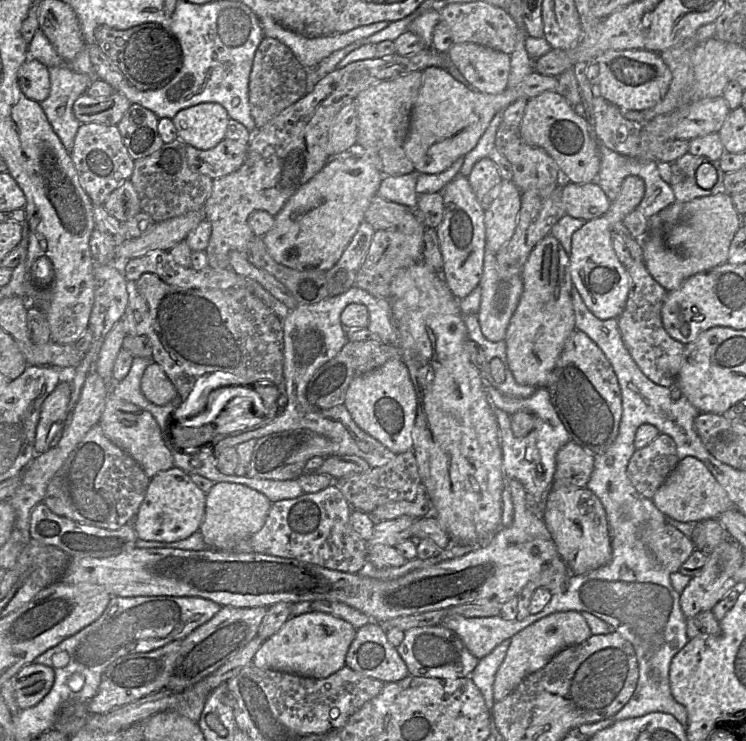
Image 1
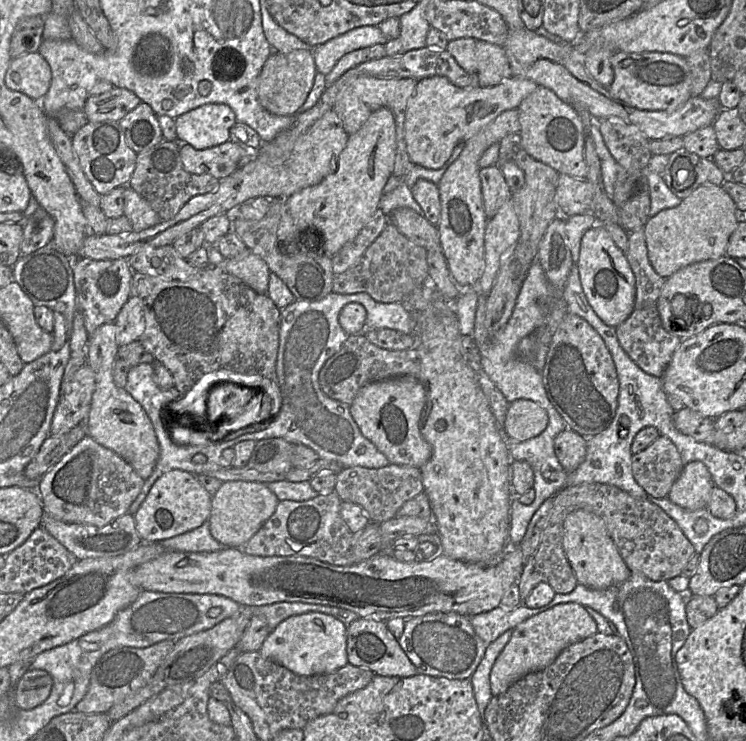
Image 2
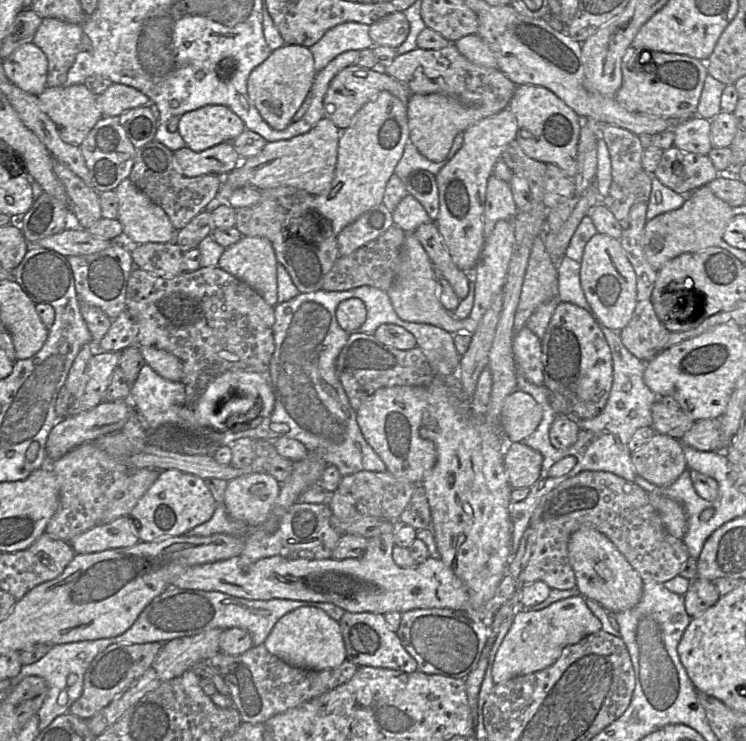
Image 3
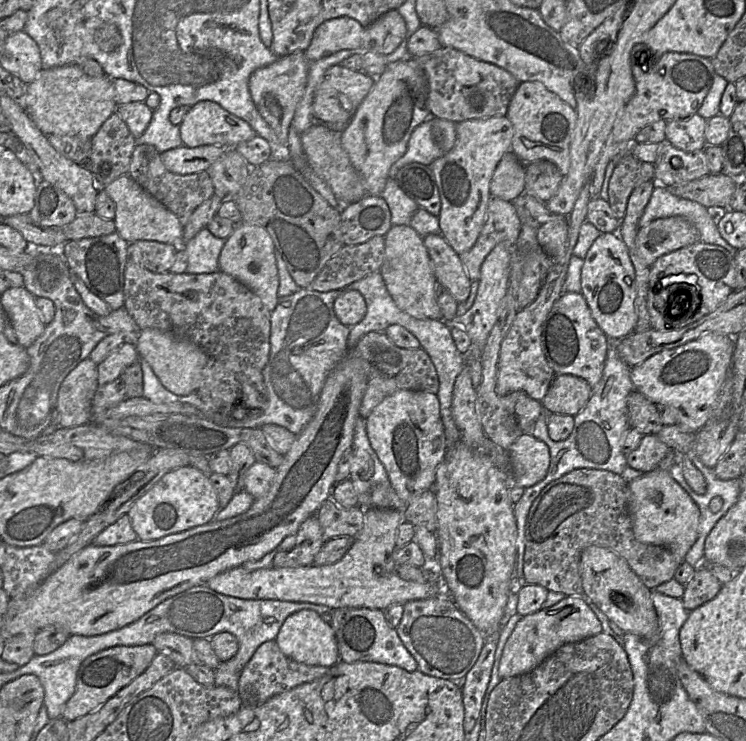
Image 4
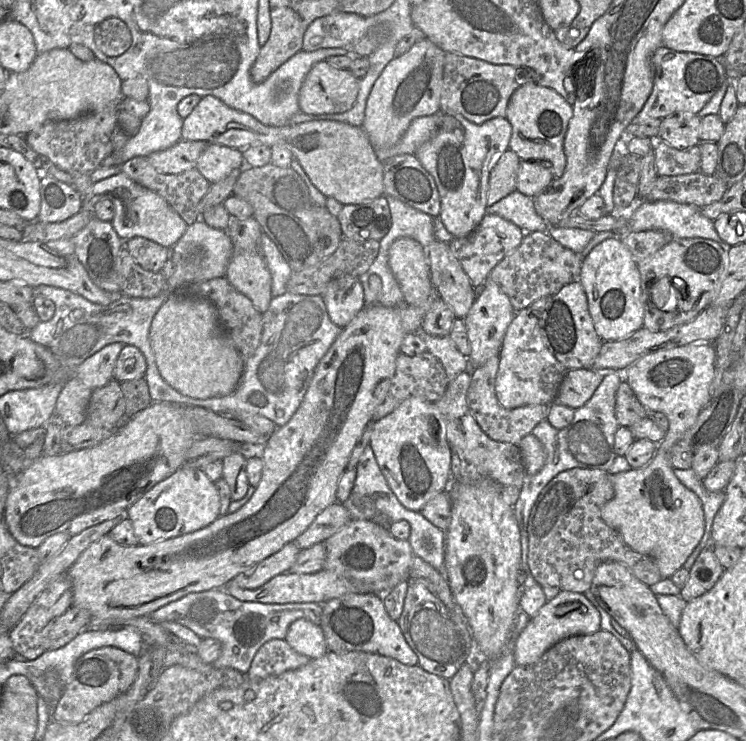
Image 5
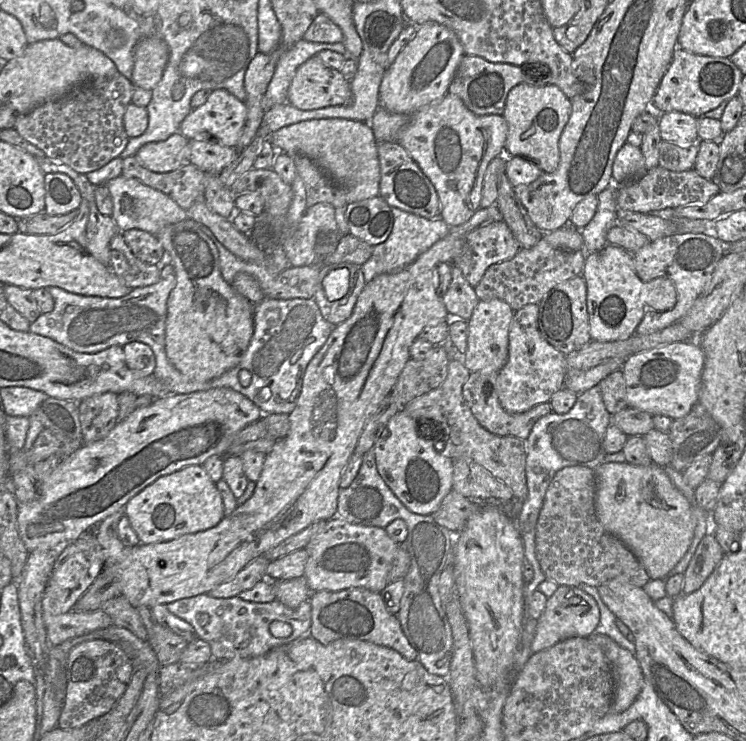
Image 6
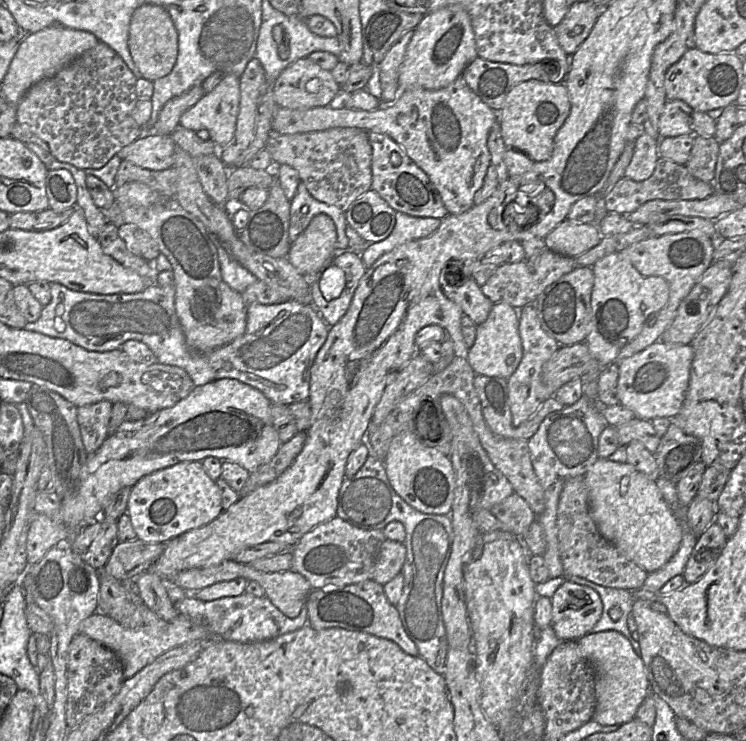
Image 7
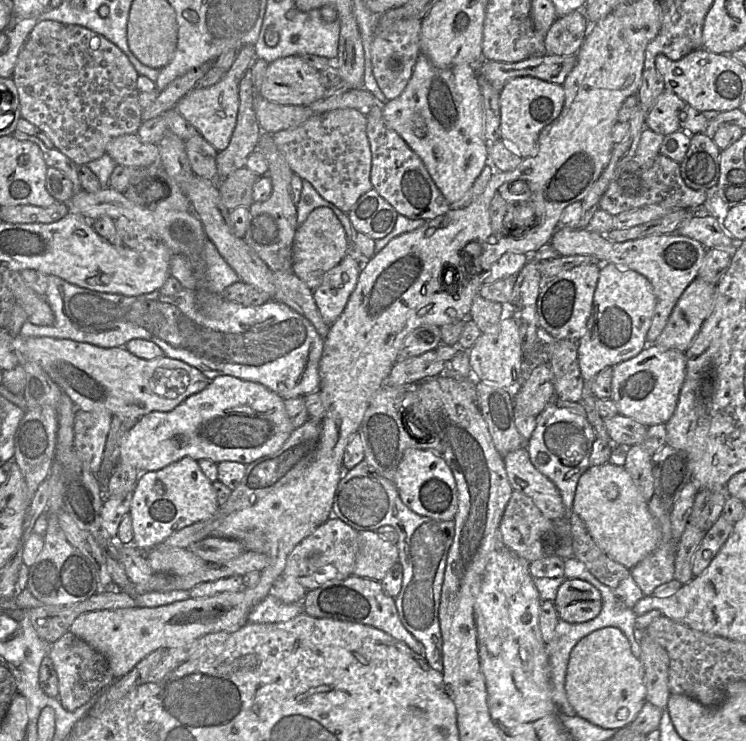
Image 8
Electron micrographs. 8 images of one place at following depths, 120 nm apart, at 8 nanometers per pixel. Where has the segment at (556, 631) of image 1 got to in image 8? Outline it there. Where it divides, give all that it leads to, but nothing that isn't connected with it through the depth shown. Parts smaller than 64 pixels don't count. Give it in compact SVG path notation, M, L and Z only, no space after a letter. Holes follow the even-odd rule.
M566 579L558 588L553 603L559 619L568 623L583 623L598 616L602 609L602 596L585 580Z

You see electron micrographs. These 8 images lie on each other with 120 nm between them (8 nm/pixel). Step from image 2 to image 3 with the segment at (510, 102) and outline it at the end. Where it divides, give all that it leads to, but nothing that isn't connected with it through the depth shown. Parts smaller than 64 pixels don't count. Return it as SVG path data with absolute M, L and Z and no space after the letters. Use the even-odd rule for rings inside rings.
M411 94L407 103L407 119L409 141L428 160L440 162L448 155L454 138L482 120L483 113L477 107L464 105L444 94Z

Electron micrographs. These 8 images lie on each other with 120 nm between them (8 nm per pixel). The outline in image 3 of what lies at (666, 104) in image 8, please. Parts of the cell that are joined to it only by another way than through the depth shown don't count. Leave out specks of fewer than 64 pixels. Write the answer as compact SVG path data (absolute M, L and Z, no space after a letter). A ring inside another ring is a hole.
M698 115L678 121L673 128L674 146L684 152L708 155L711 144L711 120Z

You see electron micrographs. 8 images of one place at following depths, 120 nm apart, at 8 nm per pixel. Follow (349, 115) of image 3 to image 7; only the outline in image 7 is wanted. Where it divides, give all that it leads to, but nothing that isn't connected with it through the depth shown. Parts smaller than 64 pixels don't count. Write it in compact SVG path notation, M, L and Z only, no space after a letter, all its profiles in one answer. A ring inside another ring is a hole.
M301 58L286 67L274 82L274 100L278 107L309 109L328 106L341 92L331 71L326 71L309 58Z

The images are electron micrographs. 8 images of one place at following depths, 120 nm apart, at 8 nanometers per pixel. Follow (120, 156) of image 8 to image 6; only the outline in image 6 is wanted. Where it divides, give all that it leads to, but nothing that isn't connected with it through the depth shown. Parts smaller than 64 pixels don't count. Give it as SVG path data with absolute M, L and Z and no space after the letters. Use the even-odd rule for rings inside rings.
M176 132L166 140L149 142L135 154L138 163L149 171L167 173L190 164L189 139Z

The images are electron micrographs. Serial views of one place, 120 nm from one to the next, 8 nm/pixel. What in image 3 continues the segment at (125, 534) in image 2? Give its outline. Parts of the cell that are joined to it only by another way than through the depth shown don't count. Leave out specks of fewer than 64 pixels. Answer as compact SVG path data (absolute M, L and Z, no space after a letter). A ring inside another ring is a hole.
M125 515L109 523L99 523L75 536L69 543L75 553L87 554L131 547L139 541L140 539L131 516Z

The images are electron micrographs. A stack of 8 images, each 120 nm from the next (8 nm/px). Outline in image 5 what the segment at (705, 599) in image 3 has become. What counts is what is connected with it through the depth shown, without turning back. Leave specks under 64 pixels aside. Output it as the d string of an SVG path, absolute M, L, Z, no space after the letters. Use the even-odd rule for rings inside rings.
M712 547L701 551L688 570L688 578L680 589L679 596L689 602L709 591L720 578L723 568L713 553Z

